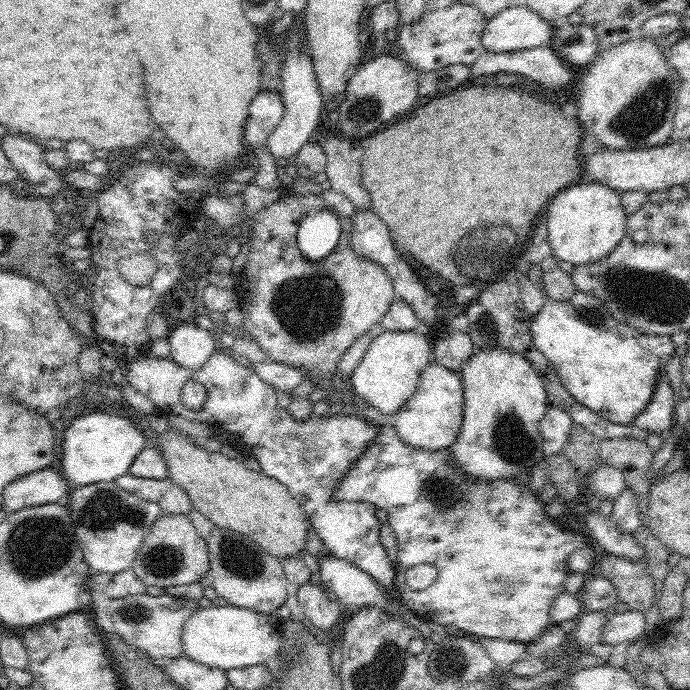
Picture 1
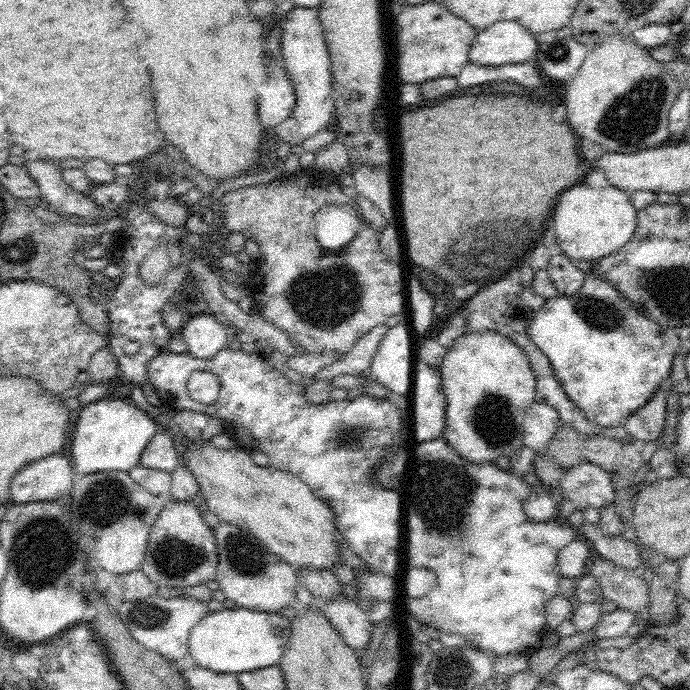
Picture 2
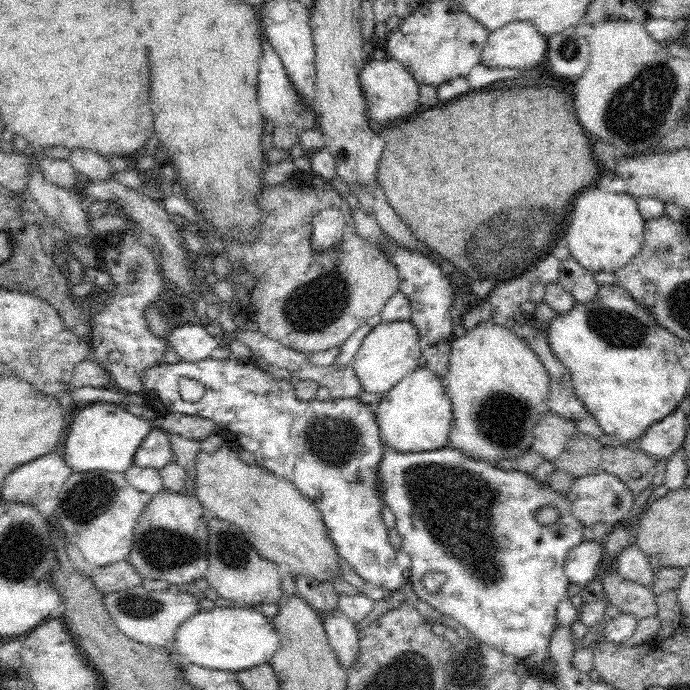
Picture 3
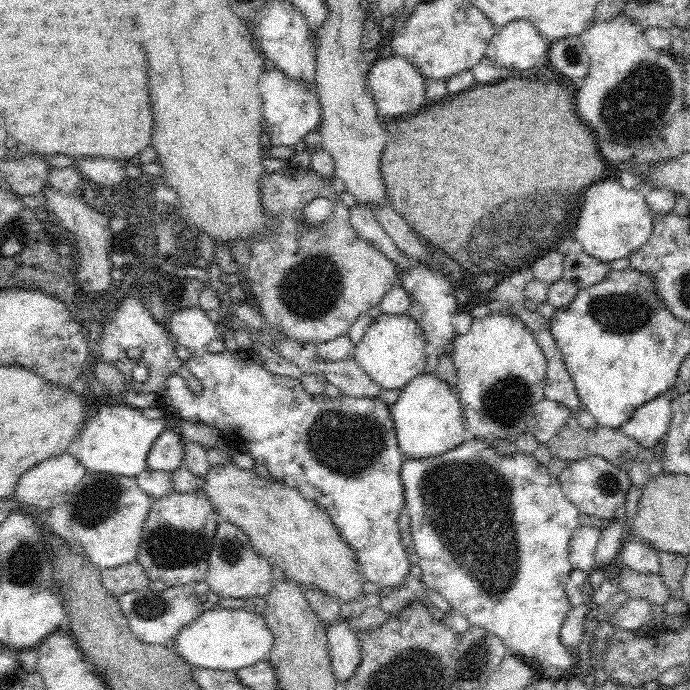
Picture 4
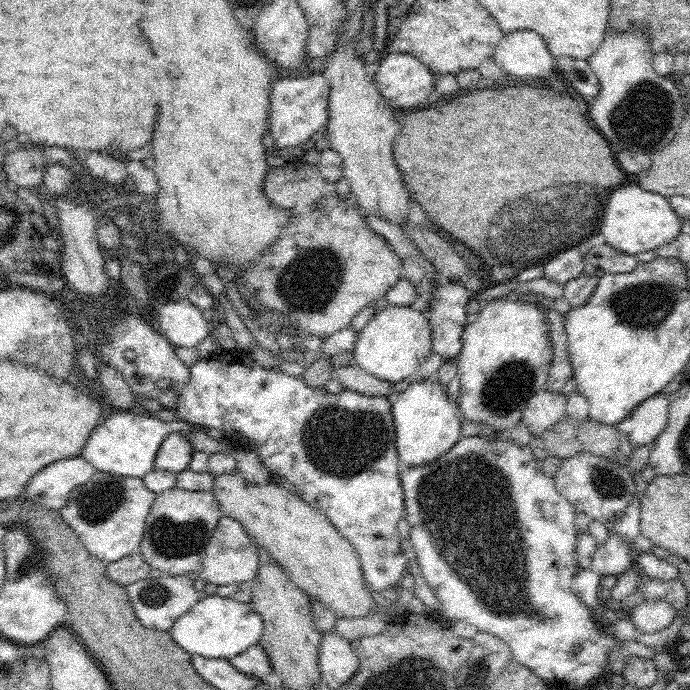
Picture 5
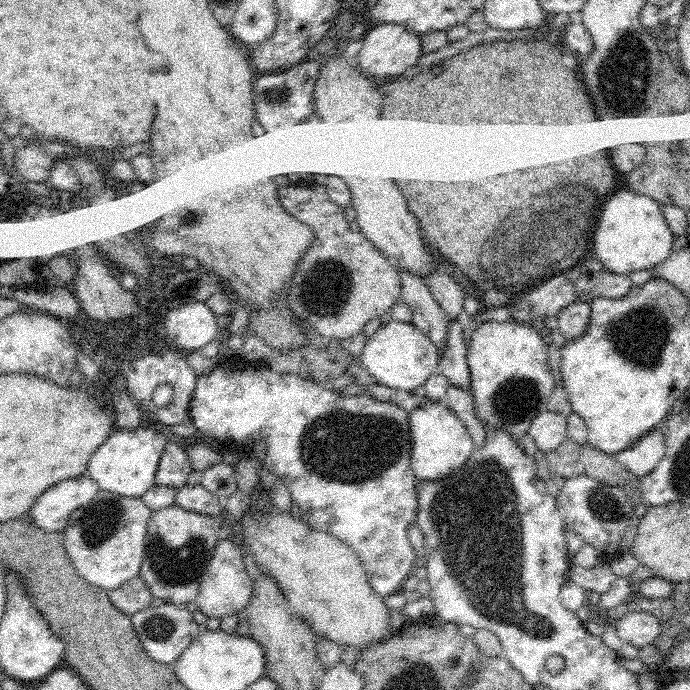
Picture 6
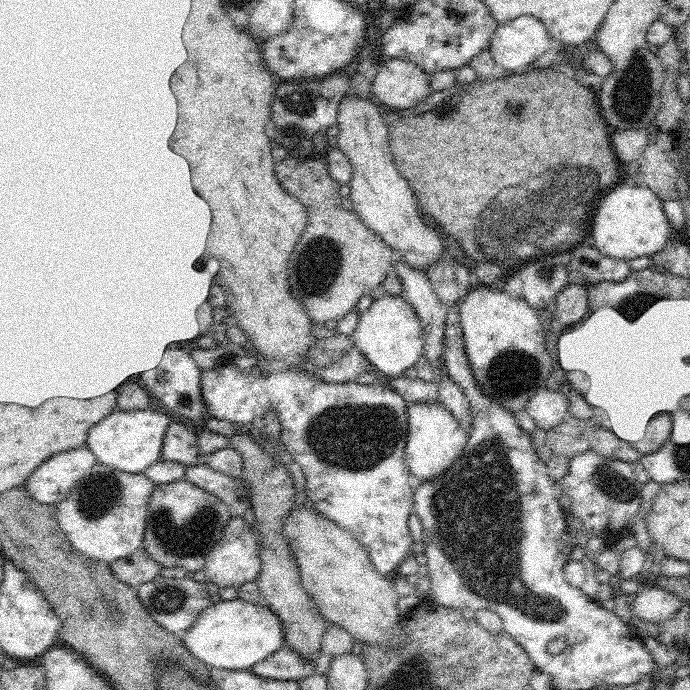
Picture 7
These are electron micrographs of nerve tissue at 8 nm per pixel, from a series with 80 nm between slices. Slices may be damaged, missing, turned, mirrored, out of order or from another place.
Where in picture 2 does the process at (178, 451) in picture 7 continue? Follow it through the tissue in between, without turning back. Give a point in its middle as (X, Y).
(161, 454)

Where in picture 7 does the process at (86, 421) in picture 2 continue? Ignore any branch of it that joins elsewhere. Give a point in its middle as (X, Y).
(130, 441)

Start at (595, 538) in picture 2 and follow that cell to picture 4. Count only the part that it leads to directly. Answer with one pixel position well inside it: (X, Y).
(634, 556)

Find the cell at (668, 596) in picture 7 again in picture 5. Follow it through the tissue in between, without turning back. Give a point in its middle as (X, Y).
(650, 616)

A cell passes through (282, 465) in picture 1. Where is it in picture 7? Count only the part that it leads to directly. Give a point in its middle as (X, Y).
(351, 440)

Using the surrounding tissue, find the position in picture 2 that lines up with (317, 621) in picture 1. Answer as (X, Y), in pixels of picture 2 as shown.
(339, 628)

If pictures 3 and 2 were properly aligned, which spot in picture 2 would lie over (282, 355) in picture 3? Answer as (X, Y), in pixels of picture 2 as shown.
(294, 344)

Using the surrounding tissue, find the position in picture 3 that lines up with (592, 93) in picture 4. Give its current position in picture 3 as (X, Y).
(595, 88)

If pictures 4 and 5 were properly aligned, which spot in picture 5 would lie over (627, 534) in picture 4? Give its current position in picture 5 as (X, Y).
(631, 536)

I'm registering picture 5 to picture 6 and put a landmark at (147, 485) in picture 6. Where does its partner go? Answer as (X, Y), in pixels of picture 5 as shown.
(150, 466)

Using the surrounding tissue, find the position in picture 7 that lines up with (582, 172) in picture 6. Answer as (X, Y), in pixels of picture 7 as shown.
(579, 162)

